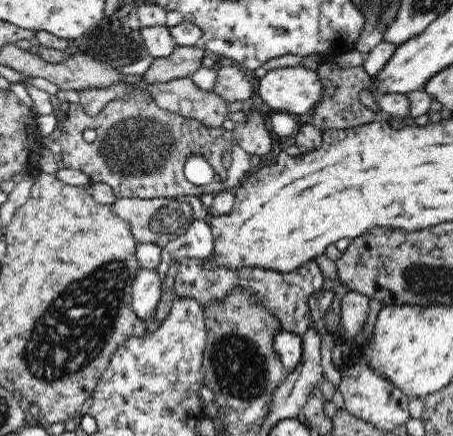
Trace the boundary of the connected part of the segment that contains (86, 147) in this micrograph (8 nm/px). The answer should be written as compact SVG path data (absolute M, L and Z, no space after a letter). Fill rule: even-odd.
M147 89L130 91L125 97L107 102L96 115L85 112L80 101L69 103L69 108L62 120L62 130L58 138L61 151L58 157L60 165L71 170L79 170L87 176L89 182L101 182L111 187L115 199L119 198L176 198L192 195L199 197L214 194L227 189L225 178L227 168L223 166L225 152L231 153L236 142L232 131L221 127L208 127L203 122L189 118L157 105L151 91ZM85 130L95 130L95 140L87 142L83 137ZM192 154L201 154L215 169L215 177L211 184L197 186L191 184L185 177L183 167L186 158Z

